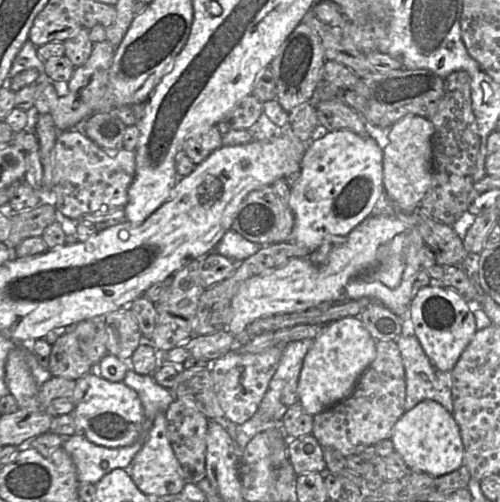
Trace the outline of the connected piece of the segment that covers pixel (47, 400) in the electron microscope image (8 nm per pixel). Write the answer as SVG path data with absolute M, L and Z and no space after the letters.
M52 376L39 387L42 409L52 417L72 413L76 381Z

